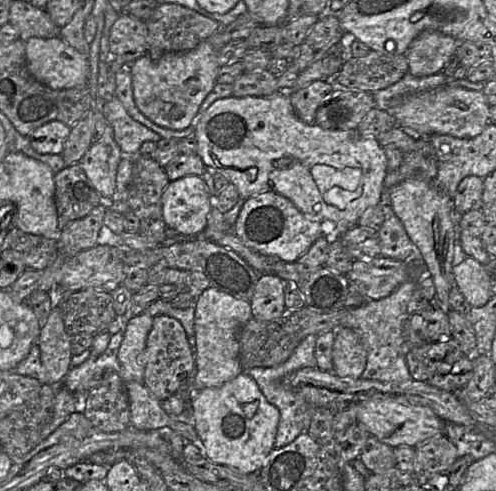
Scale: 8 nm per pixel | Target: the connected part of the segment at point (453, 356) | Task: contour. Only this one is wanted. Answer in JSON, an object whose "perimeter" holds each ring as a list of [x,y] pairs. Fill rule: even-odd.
{"perimeter":[[[454,338],[414,346],[406,354],[406,363],[412,379],[427,382],[435,374],[448,373],[464,356]]]}

